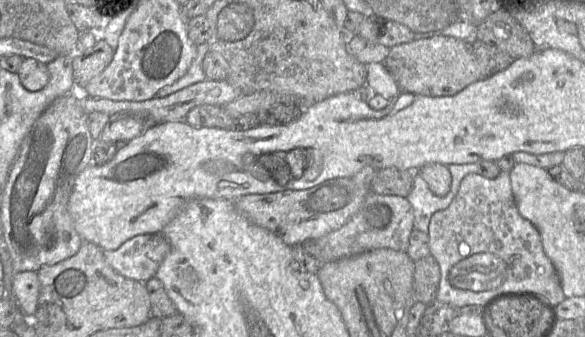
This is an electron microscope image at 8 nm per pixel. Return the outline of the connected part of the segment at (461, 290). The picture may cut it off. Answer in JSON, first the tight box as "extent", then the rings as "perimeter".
{"extent":[427,171,566,311],"perimeter":[[[501,171],[493,179],[475,173],[466,175],[450,205],[432,215],[427,234],[430,255],[440,268],[438,302],[457,308],[467,305],[482,307],[504,293],[532,292],[556,311],[555,307],[566,298],[557,271],[543,250],[538,230],[518,212],[509,172]]]}

